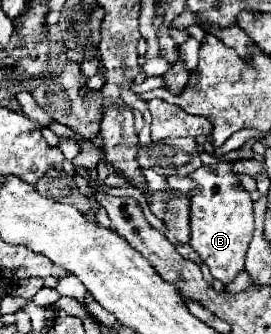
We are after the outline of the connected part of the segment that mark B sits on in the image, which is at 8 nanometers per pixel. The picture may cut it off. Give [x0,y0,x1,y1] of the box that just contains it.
[188,161,254,283]

